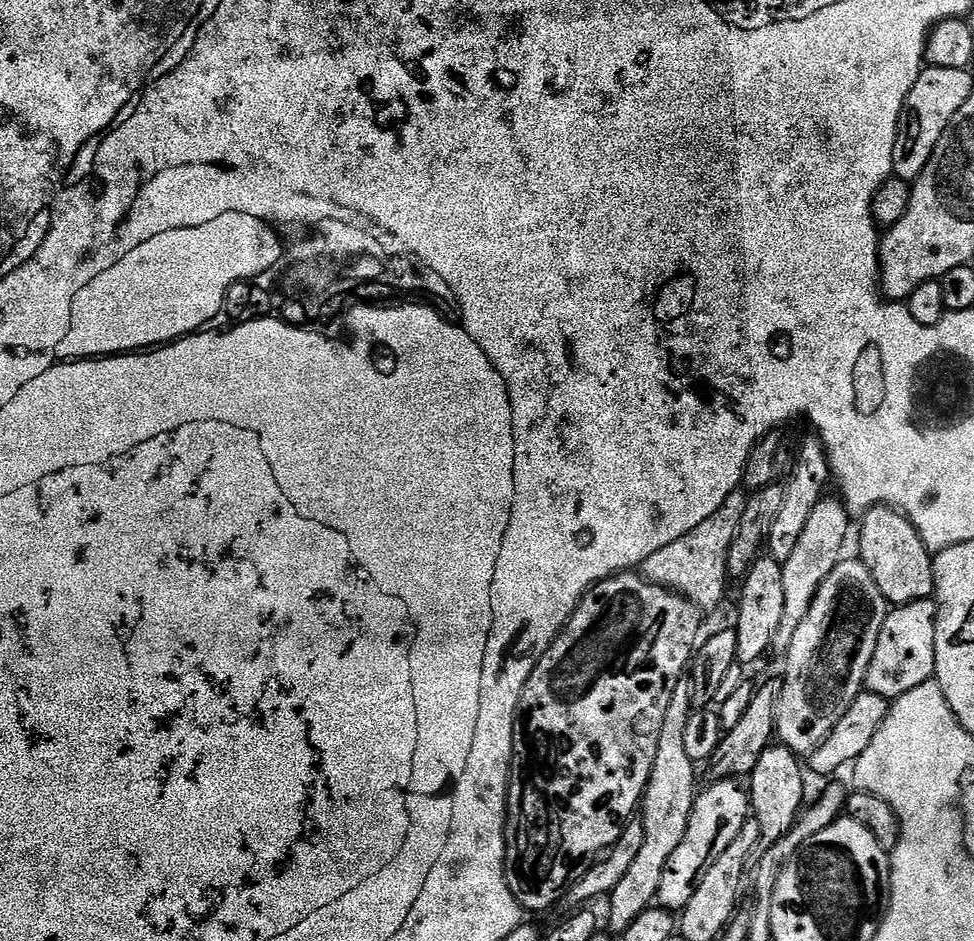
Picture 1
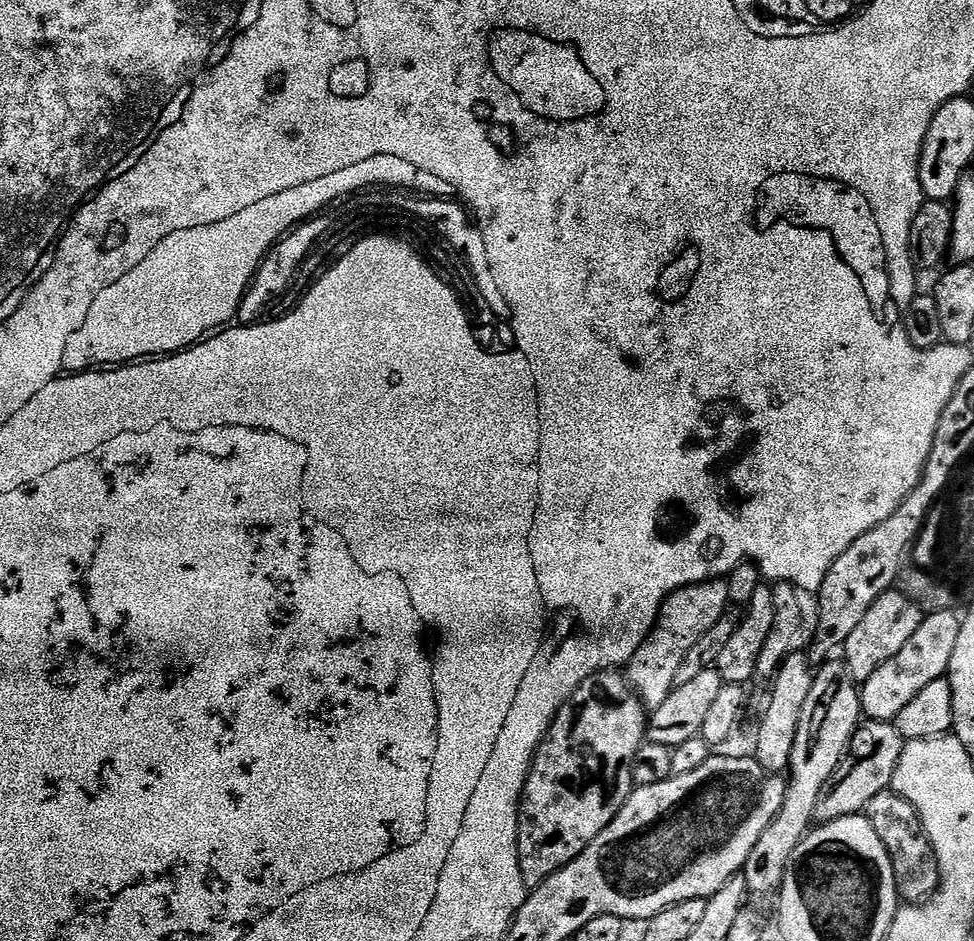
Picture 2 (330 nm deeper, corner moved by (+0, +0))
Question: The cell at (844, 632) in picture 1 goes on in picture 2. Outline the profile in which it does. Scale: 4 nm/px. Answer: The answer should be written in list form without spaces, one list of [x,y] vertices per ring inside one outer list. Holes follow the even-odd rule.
[[[824,666],[812,681],[810,694],[806,696],[806,706],[802,708],[802,718],[794,738],[794,750],[790,773],[792,780],[787,781],[786,795],[782,810],[772,823],[769,834],[754,846],[752,859],[744,866],[743,877],[747,887],[756,892],[768,892],[777,887],[784,879],[784,870],[790,859],[790,844],[784,839],[799,826],[800,820],[813,815],[818,798],[824,793],[828,779],[836,772],[852,743],[852,736],[862,723],[860,693],[854,687],[847,671]]]

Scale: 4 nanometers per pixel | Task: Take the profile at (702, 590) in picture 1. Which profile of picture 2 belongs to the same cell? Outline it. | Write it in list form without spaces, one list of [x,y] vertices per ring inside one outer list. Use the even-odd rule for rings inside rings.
[[[723,579],[687,584],[664,599],[648,637],[626,666],[626,679],[633,692],[640,698],[645,709],[654,710],[666,702],[677,683],[676,675],[688,656],[688,651],[698,648],[700,639],[705,638],[716,623],[724,616],[730,597],[728,584]]]

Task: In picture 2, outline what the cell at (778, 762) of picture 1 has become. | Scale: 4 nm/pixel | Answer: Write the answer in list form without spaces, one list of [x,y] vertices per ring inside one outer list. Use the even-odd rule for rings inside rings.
[[[796,650],[785,656],[771,681],[772,697],[768,700],[768,709],[756,732],[756,752],[754,751],[754,759],[770,774],[783,773],[791,765],[798,722],[802,718],[802,708],[806,706],[806,696],[810,694],[813,679],[814,668],[809,657]]]

